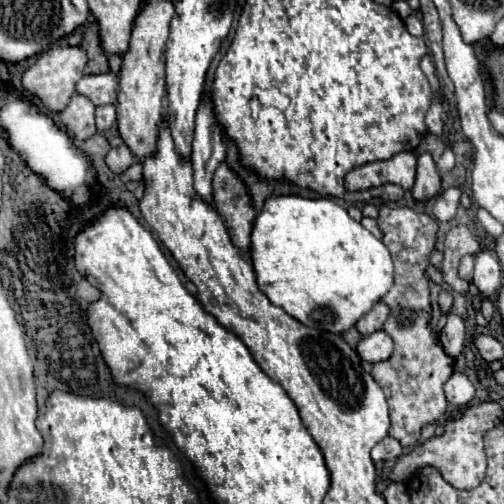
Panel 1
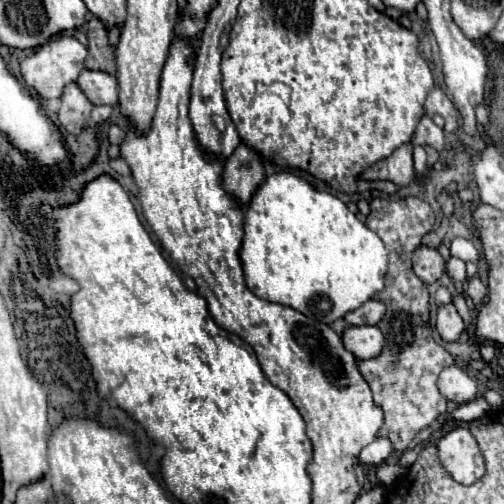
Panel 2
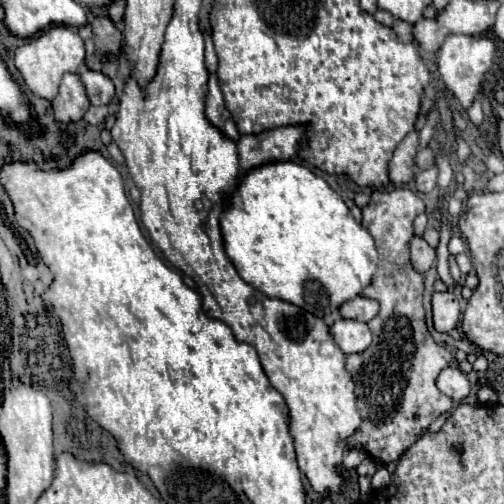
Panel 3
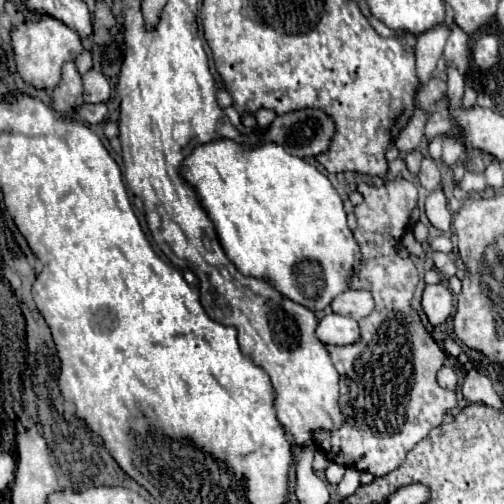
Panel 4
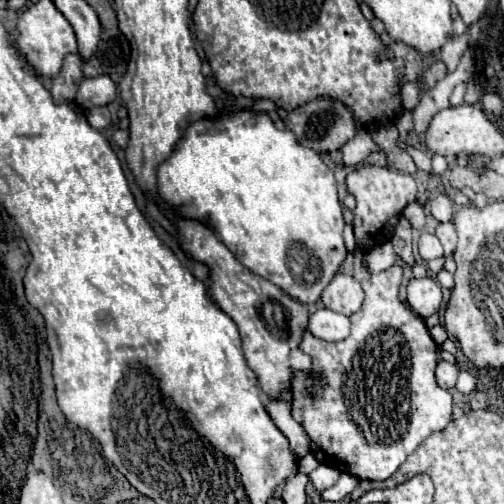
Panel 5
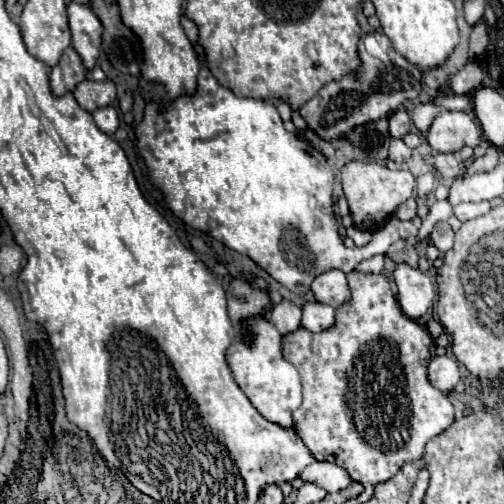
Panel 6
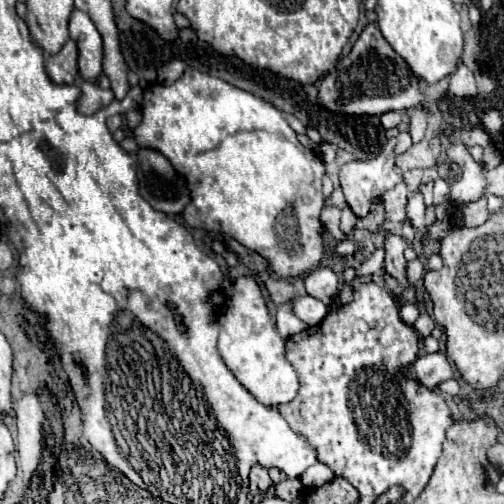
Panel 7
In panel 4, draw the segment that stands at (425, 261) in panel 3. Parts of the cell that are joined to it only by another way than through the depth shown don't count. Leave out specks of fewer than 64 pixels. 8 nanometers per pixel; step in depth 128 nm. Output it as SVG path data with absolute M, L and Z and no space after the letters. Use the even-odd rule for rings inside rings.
M408 228L406 234L402 236L402 244L408 248L408 252L412 252L412 254L416 254L416 256L424 256L424 248L422 248L422 244L414 238L414 234L412 234L410 228Z

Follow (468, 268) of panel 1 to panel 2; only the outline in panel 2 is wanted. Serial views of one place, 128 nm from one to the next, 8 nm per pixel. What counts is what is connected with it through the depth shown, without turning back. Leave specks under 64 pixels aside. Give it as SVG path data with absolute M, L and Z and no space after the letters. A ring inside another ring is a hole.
M450 258L446 262L446 272L452 280L458 280L458 282L464 282L466 280L466 264L458 258Z

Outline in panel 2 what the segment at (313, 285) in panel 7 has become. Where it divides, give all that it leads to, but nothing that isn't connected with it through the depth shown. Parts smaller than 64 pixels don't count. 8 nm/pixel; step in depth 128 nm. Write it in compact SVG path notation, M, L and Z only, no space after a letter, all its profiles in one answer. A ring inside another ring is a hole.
M366 300L360 308L356 308L356 312L348 312L348 316L344 316L344 320L352 326L364 326L364 324L378 324L384 316L386 308L382 302L378 300Z

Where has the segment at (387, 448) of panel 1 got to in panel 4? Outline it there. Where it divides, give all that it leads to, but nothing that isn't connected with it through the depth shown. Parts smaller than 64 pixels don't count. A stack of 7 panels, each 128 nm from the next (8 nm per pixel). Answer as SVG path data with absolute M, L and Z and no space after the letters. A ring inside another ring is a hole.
M330 464L326 470L324 470L324 478L330 482L330 484L338 484L340 480L342 480L342 474L346 472L346 468L344 466L340 466L340 464Z

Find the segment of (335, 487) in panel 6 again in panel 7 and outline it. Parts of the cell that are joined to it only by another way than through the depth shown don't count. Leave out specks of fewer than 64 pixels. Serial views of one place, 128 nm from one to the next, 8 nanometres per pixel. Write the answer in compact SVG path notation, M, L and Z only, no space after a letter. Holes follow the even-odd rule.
M316 462L316 464L310 466L310 468L306 470L306 474L302 476L302 484L304 484L306 488L310 488L310 486L320 486L320 484L332 480L332 476L334 476L334 472L332 472L326 464Z

